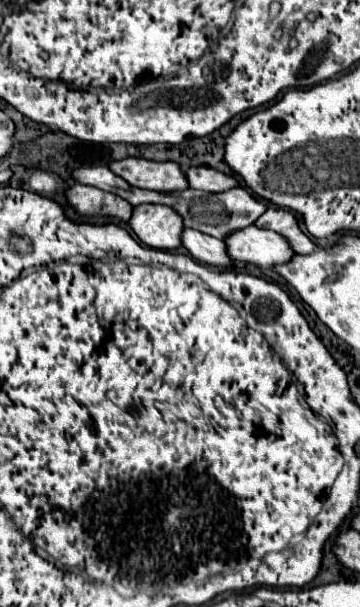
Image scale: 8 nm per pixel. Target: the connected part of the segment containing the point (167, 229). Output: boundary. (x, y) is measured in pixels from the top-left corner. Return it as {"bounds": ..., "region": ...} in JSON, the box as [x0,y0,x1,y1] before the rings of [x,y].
{"bounds":[130,205,184,251],"region":[[[138,205],[134,207],[130,227],[142,243],[154,249],[172,251],[180,247],[180,231],[184,231],[182,217],[166,205]]]}

